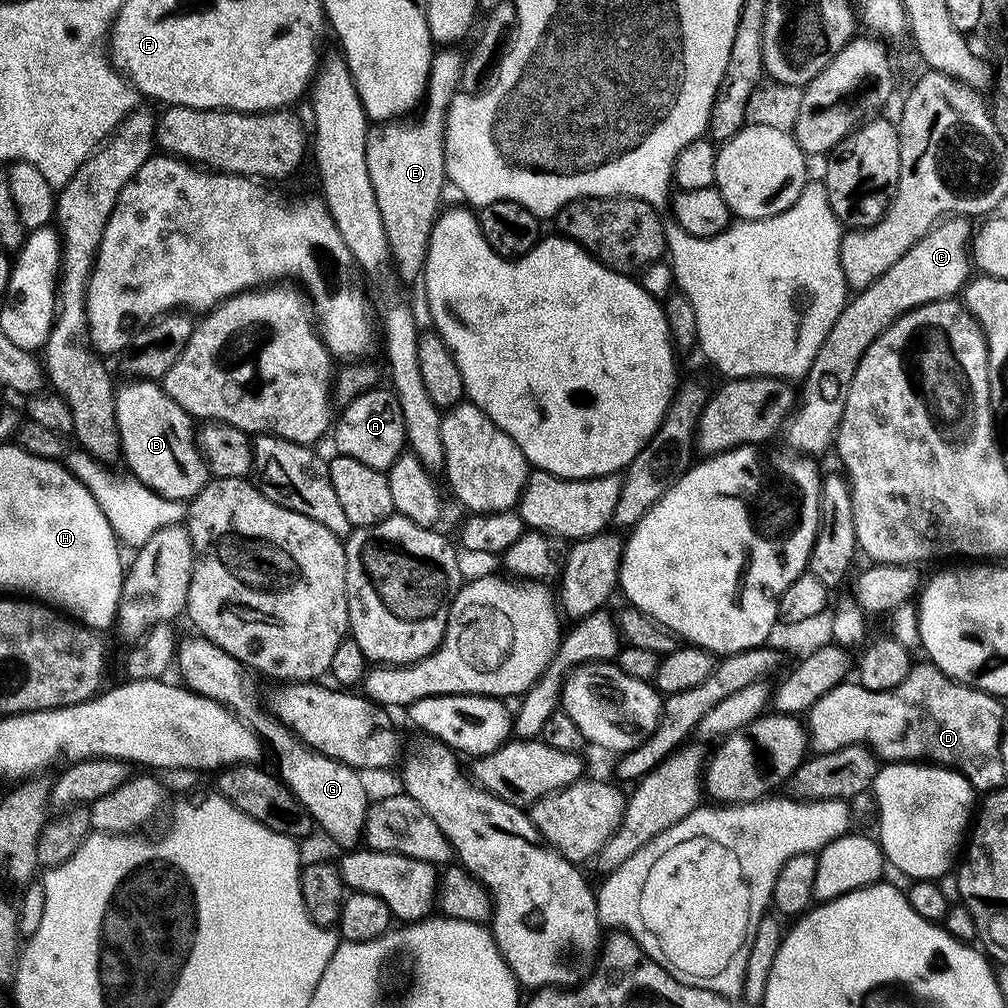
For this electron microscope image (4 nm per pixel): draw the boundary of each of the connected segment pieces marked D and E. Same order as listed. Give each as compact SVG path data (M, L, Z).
M931 662L913 663L906 678L898 686L885 692L866 690L858 682L834 686L830 694L822 694L806 713L806 731L813 753L842 750L842 746L864 744L884 762L927 762L941 768L951 768L967 778L977 793L987 794L1005 787L1002 762L1002 734L1006 731L1004 708L997 697L989 692L951 680Z
M444 46L433 55L428 91L422 101L416 118L401 118L387 122L376 122L368 129L366 138L366 170L370 170L370 186L374 186L374 198L378 198L378 210L382 214L382 226L386 230L388 245L392 251L394 271L401 281L421 279L424 259L428 253L428 239L436 225L436 217L442 211L440 195L446 188L444 170L444 117L450 102L457 96L460 88L460 75L464 69L465 57L456 53L452 46Z

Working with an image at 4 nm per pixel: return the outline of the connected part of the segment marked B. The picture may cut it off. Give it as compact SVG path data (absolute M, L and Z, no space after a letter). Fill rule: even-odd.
M129 379L124 383L116 390L116 417L123 463L128 463L129 470L149 488L149 493L171 500L191 501L207 486L210 479L208 464L204 461L204 453L198 443L197 429L192 429L193 417L182 410L174 398L166 395L159 383L138 379Z

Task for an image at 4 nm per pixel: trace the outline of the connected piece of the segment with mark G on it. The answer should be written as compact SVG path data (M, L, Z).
M192 634L189 640L181 639L176 649L174 664L177 669L180 667L179 679L187 687L214 702L225 704L233 714L255 730L256 735L271 751L272 748L276 751L275 771L284 781L284 785L296 795L298 802L306 806L319 831L321 828L340 850L355 849L363 841L370 795L368 796L368 788L360 777L363 775L357 769L315 752L282 721L265 709L264 713L260 709L260 696L256 693L256 684L248 677L251 676L249 669L218 646L214 646L214 642L204 639L199 634Z

